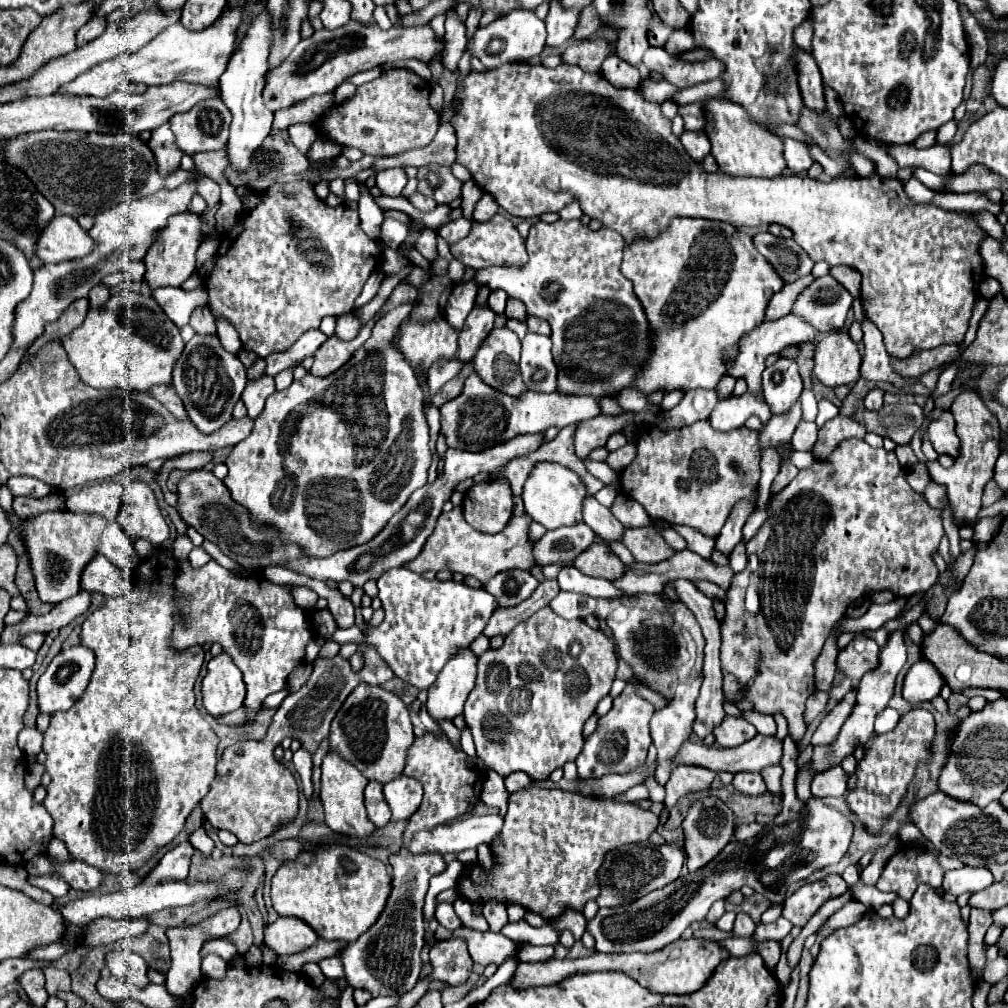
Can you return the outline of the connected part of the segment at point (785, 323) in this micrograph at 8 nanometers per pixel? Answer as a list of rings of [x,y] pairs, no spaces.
[[[789,314],[789,316],[783,316],[779,320],[773,320],[773,322],[761,322],[759,326],[755,326],[755,330],[743,334],[743,338],[739,340],[739,346],[737,346],[737,354],[735,358],[729,358],[727,360],[727,372],[735,378],[745,378],[747,380],[747,386],[749,386],[749,392],[757,392],[761,390],[761,372],[765,370],[765,358],[769,354],[775,354],[775,352],[781,352],[783,348],[787,348],[789,344],[799,344],[799,342],[807,342],[807,340],[813,340],[817,336],[817,332],[807,326],[801,318]]]

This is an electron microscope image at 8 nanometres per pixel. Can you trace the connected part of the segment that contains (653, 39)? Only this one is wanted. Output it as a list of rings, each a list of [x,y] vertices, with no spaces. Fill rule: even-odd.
[[[662,24],[651,25],[647,32],[649,43],[651,44],[651,46],[661,46],[666,40],[666,37],[668,37],[668,35],[674,30],[674,28]]]

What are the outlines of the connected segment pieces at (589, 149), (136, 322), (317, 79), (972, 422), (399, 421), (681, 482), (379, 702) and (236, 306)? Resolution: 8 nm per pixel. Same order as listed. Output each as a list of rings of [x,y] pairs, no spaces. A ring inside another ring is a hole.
[[[503,64],[487,72],[471,72],[465,78],[465,90],[461,92],[459,100],[459,114],[453,120],[455,132],[457,132],[457,162],[469,168],[473,180],[483,192],[489,192],[497,204],[507,210],[511,216],[519,218],[533,218],[541,216],[543,212],[559,212],[571,202],[579,202],[583,214],[589,218],[597,218],[603,228],[617,230],[627,244],[633,244],[635,240],[651,240],[657,238],[663,230],[669,228],[671,218],[681,218],[681,216],[691,216],[691,218],[709,218],[709,220],[721,220],[727,222],[735,228],[741,226],[761,226],[761,224],[783,224],[793,230],[795,242],[811,256],[813,262],[825,260],[829,266],[837,264],[847,264],[853,266],[855,270],[861,272],[863,282],[861,282],[861,302],[865,316],[879,328],[883,334],[883,342],[887,346],[887,352],[897,358],[909,356],[917,348],[935,348],[939,344],[957,344],[963,340],[963,334],[967,332],[969,318],[975,306],[975,300],[979,296],[979,282],[985,276],[983,274],[983,260],[979,258],[979,234],[985,234],[975,220],[967,218],[961,212],[945,212],[941,208],[935,208],[931,204],[913,204],[905,190],[903,184],[895,178],[881,178],[881,176],[869,176],[869,178],[851,178],[851,180],[811,180],[805,174],[793,174],[793,176],[777,176],[777,178],[737,178],[729,174],[709,174],[703,170],[701,162],[693,160],[681,140],[673,134],[671,130],[671,120],[661,114],[661,104],[649,102],[643,98],[641,90],[635,88],[615,88],[609,84],[601,74],[589,74],[581,72],[579,66],[571,64],[559,64],[557,68],[545,68],[541,64]]]
[[[121,292],[119,296],[113,296],[103,308],[89,310],[85,322],[63,338],[63,346],[67,350],[71,364],[75,364],[85,384],[93,388],[123,388],[149,392],[153,386],[159,384],[169,386],[173,382],[171,374],[175,362],[183,354],[185,342],[181,338],[181,330],[167,318],[167,314],[151,296],[141,296],[139,292]]]
[[[351,20],[347,26],[341,26],[337,30],[319,30],[311,38],[301,40],[299,46],[293,48],[293,52],[267,74],[263,100],[265,106],[273,112],[285,110],[309,96],[335,92],[339,84],[355,76],[357,72],[365,72],[385,62],[393,62],[401,58],[417,58],[429,62],[441,50],[443,50],[443,42],[435,38],[435,32],[431,30],[429,24],[413,26],[413,28],[391,28],[383,32],[377,24]]]
[[[965,388],[961,390],[961,394],[955,398],[951,412],[957,420],[957,430],[959,430],[959,438],[961,438],[961,450],[963,454],[955,460],[955,464],[945,470],[941,468],[941,464],[937,460],[927,460],[927,468],[931,478],[937,484],[947,484],[947,496],[949,496],[949,506],[951,506],[951,514],[953,514],[953,522],[957,528],[963,528],[967,522],[975,520],[979,510],[981,510],[981,496],[983,496],[983,486],[987,484],[987,480],[993,476],[993,468],[995,468],[995,460],[999,458],[999,444],[1001,444],[1001,426],[997,416],[985,406],[981,394],[977,390]],[[989,422],[993,424],[993,438],[987,436],[983,432],[983,424]]]
[[[403,304],[403,306],[387,312],[381,320],[377,320],[373,326],[371,338],[359,350],[355,350],[351,360],[345,362],[335,374],[331,374],[327,378],[317,378],[307,372],[301,380],[295,380],[287,390],[273,392],[267,398],[263,412],[255,418],[251,436],[245,438],[243,442],[239,442],[233,448],[233,452],[229,454],[229,458],[225,460],[229,474],[223,480],[223,484],[229,488],[235,502],[247,506],[255,524],[271,524],[271,526],[279,528],[279,532],[285,534],[283,538],[287,538],[287,542],[299,542],[311,556],[331,556],[331,554],[339,552],[341,548],[351,548],[351,546],[369,542],[375,534],[379,534],[379,530],[387,524],[387,520],[403,508],[403,502],[407,502],[407,498],[417,488],[427,484],[427,470],[431,466],[431,454],[429,454],[429,426],[427,426],[427,418],[423,414],[423,392],[421,392],[415,372],[407,366],[407,362],[403,362],[403,354],[399,354],[399,350],[393,346],[393,338],[397,334],[399,322],[403,318],[407,318],[407,314],[411,314],[411,306]]]
[[[709,420],[671,430],[657,426],[641,428],[635,442],[637,456],[621,472],[621,494],[637,500],[651,518],[685,524],[705,536],[717,538],[727,520],[727,510],[743,494],[751,494],[751,486],[759,482],[759,458],[755,458],[755,450],[759,450],[757,438],[759,434],[747,426],[721,432]],[[733,464],[743,466],[743,470],[733,470]]]
[[[359,684],[331,722],[329,750],[353,764],[365,778],[387,784],[403,774],[407,746],[415,740],[409,710],[401,698],[373,684]]]
[[[299,178],[299,180],[293,180],[292,182],[284,184],[282,190],[273,192],[272,189],[268,189],[265,190],[265,192],[261,192],[261,202],[259,202],[259,206],[253,208],[253,210],[249,210],[249,212],[243,216],[243,222],[239,222],[237,226],[233,226],[233,228],[229,230],[229,234],[223,234],[221,244],[219,244],[219,250],[217,250],[217,254],[215,254],[215,268],[213,268],[213,272],[211,272],[211,274],[207,276],[207,280],[205,280],[205,288],[207,288],[207,294],[209,294],[209,300],[207,300],[209,310],[211,310],[215,316],[227,318],[227,320],[235,326],[235,330],[239,332],[239,338],[241,338],[241,342],[243,342],[243,348],[249,350],[249,352],[255,352],[259,358],[267,358],[267,356],[271,356],[271,354],[275,354],[275,352],[287,350],[289,346],[293,346],[293,344],[299,340],[299,336],[301,336],[303,332],[307,332],[307,330],[311,330],[311,328],[319,328],[321,318],[327,316],[327,314],[329,314],[329,316],[341,316],[341,314],[353,312],[355,300],[359,298],[359,294],[361,294],[361,290],[363,290],[363,284],[367,282],[371,270],[381,264],[381,252],[377,250],[375,240],[369,238],[369,236],[361,230],[359,214],[357,214],[357,212],[349,212],[347,206],[335,206],[335,208],[327,206],[325,200],[317,198],[313,189],[314,185],[309,182],[309,180]],[[311,250],[317,250],[319,256],[315,254],[315,258],[313,258],[313,254],[309,254]]]

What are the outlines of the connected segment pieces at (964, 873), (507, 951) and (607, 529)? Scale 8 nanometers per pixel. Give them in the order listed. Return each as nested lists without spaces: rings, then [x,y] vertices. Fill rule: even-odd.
[[[963,866],[959,870],[945,872],[943,876],[943,890],[949,894],[965,894],[965,892],[977,892],[993,884],[993,874],[987,868],[971,868]]]
[[[459,926],[455,930],[435,930],[435,938],[439,940],[449,940],[449,938],[463,938],[467,940],[467,946],[469,946],[469,954],[473,958],[473,962],[477,964],[501,964],[507,956],[515,956],[517,954],[516,942],[509,940],[499,932],[479,932],[479,930],[473,930],[469,926]]]
[[[591,494],[583,500],[583,522],[603,540],[621,540],[625,530],[623,524],[611,514],[611,510],[601,506]]]

